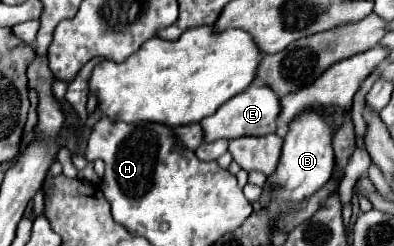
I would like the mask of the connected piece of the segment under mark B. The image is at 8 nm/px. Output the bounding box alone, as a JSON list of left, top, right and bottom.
[259,111,333,209]

